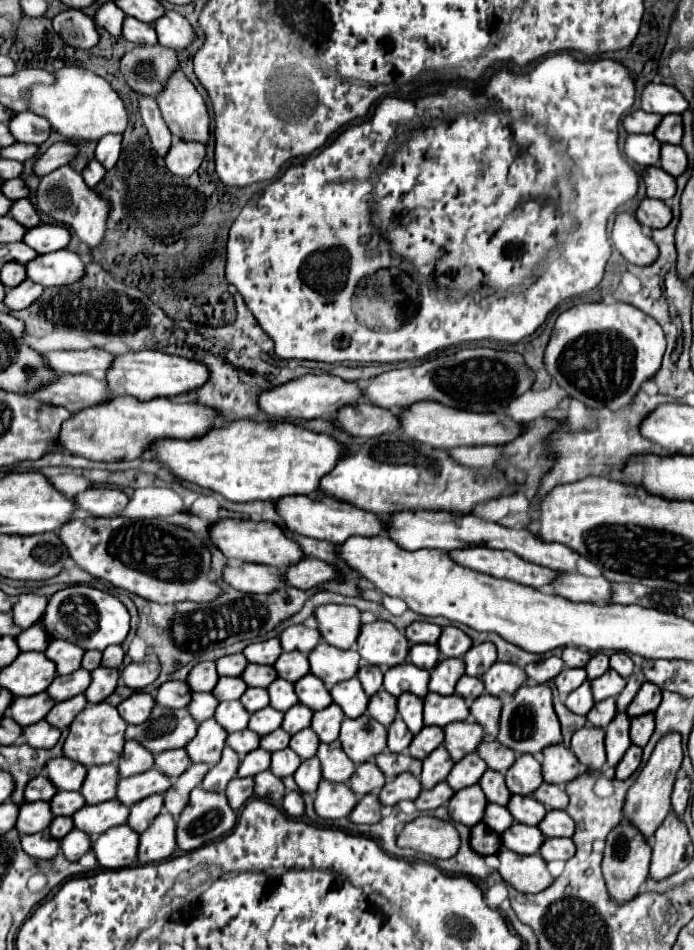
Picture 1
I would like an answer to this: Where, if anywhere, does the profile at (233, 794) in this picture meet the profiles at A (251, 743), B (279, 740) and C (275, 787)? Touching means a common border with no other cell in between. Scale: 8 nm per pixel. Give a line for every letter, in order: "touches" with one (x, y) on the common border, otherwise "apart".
A: apart
B: apart
C: touches (253, 786)

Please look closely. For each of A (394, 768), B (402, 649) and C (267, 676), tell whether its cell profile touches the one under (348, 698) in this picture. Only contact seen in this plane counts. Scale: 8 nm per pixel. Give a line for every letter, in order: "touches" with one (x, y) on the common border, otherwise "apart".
A: apart
B: apart
C: apart

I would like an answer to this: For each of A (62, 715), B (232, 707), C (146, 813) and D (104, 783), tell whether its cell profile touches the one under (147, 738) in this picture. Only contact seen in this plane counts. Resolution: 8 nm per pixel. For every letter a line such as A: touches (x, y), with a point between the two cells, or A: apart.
A: apart
B: apart
C: apart
D: apart

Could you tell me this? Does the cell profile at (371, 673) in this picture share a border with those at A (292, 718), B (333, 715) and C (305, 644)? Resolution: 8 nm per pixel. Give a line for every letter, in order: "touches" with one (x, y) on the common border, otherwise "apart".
A: apart
B: apart
C: apart

